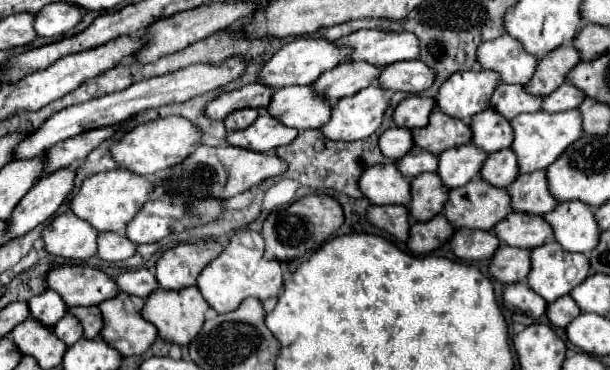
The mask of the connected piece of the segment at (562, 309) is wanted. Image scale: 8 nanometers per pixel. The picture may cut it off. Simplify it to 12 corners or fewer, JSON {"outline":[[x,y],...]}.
{"outline":[[570,296],[548,304],[546,316],[566,328],[580,310]]}

